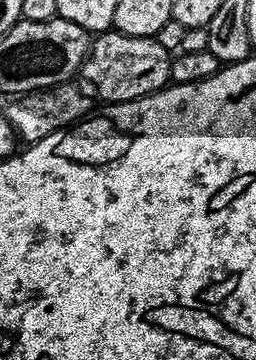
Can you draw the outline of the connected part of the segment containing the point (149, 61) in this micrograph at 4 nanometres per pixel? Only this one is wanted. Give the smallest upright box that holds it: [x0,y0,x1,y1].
[82,29,172,104]

